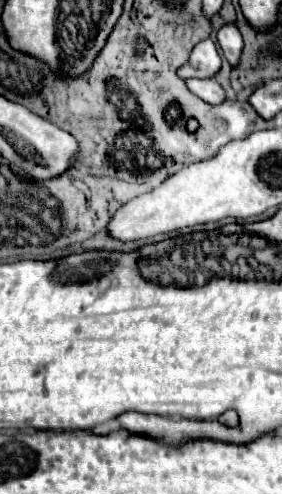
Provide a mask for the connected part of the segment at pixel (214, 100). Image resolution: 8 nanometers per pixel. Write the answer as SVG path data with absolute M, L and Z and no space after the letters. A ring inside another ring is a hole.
M188 79L186 83L192 93L210 105L220 105L226 99L226 91L216 83L216 79Z

